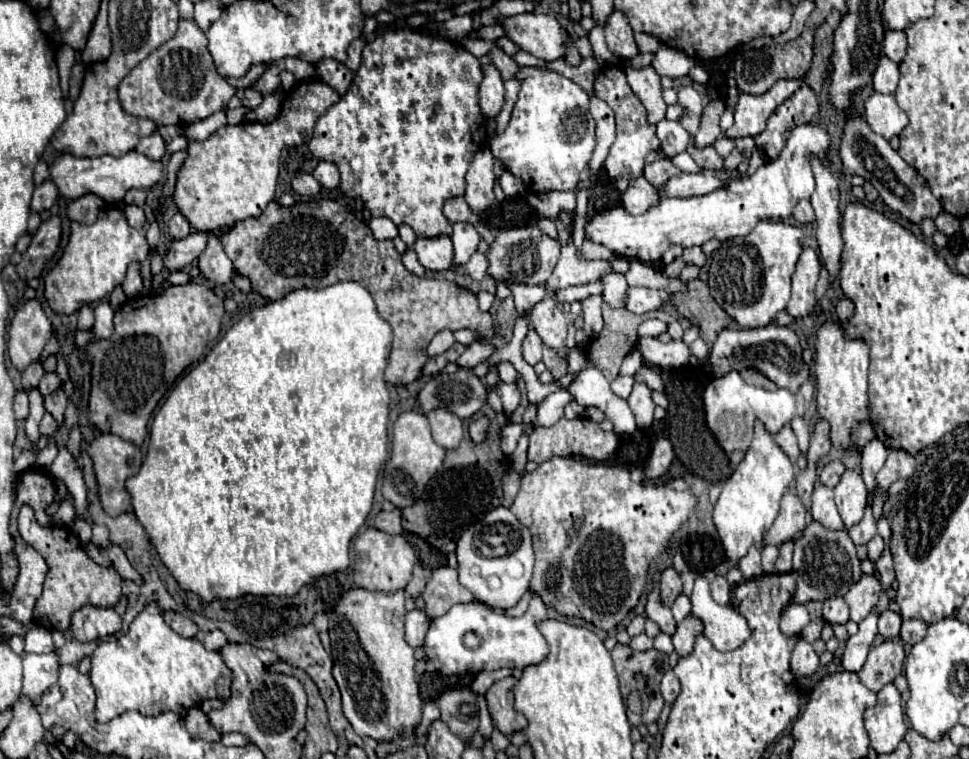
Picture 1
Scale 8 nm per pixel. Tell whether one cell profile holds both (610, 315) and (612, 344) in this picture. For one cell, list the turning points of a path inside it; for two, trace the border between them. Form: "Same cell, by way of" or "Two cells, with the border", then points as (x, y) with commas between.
Same cell, by way of (618, 330)

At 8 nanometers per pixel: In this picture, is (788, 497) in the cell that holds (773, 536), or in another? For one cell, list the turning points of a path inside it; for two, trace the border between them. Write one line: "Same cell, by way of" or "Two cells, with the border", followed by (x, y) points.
Same cell, by way of (789, 518)

